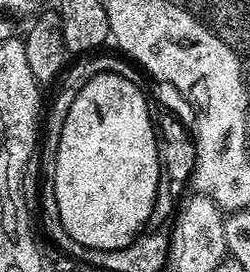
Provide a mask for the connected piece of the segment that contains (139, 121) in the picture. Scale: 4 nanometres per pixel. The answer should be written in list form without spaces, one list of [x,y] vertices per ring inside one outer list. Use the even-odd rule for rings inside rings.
[[[114,74],[96,75],[86,81],[74,100],[74,105],[70,106],[70,111],[66,116],[65,125],[62,127],[61,143],[57,151],[57,171],[56,171],[56,195],[58,201],[58,213],[62,217],[62,225],[74,241],[78,241],[87,247],[98,250],[116,250],[124,247],[141,234],[140,226],[147,224],[151,217],[152,206],[155,203],[155,193],[159,183],[159,153],[156,151],[156,127],[154,126],[154,115],[148,112],[148,103],[144,100],[144,95],[138,89],[135,82],[126,80]]]

